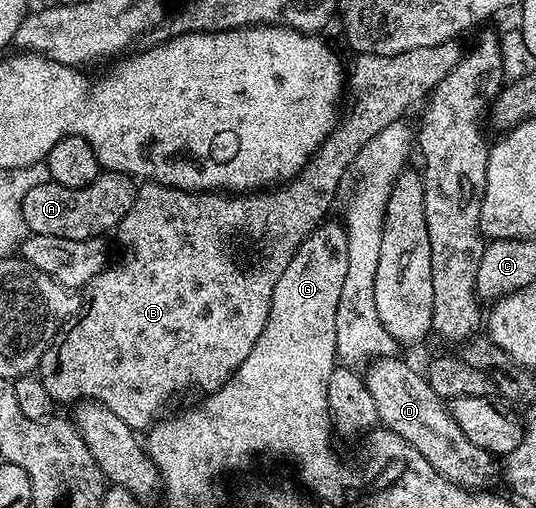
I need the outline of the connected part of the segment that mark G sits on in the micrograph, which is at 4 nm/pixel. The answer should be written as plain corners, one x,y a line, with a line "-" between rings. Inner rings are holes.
325,222
302,241
290,266
286,266
286,270
282,270
282,278
278,278
278,286
274,286
274,298
270,302
270,314
266,318
266,326
262,330
262,334
258,334
258,342
254,342
254,350
250,350
246,362
242,362
240,369
225,382
224,386
217,392
213,392
216,400
205,395
202,406
197,412
188,412
185,416
170,417
171,415
169,415
147,429
148,457
152,459
158,471
164,468
164,473
160,475
160,478
162,480
168,476
166,484
172,484
172,492
180,492
180,488
184,488
184,492
204,492
204,484
208,484
208,476
216,476
216,472
220,472
220,468
232,468
232,464
240,464
240,460
244,460
244,456
248,456
248,452
256,452
256,448
276,448
276,452
292,452
292,456
296,456
296,460
300,460
300,464
316,464
316,452
324,452
324,380
330,382
330,374
338,367
335,311
338,310
338,298
341,297
342,284
346,277
347,230
343,223
-
268,396
272,396
272,420
268,420
268,412
264,412
264,408
260,408
260,400
268,400

